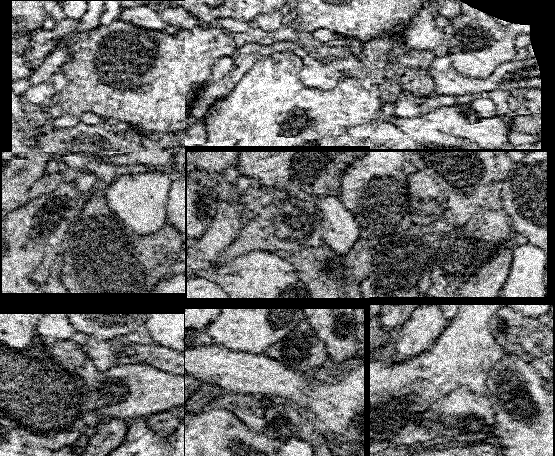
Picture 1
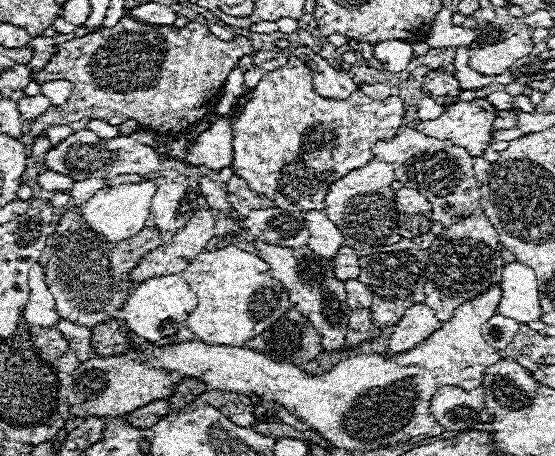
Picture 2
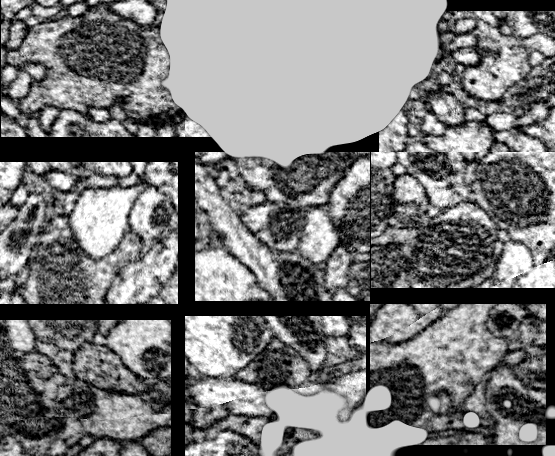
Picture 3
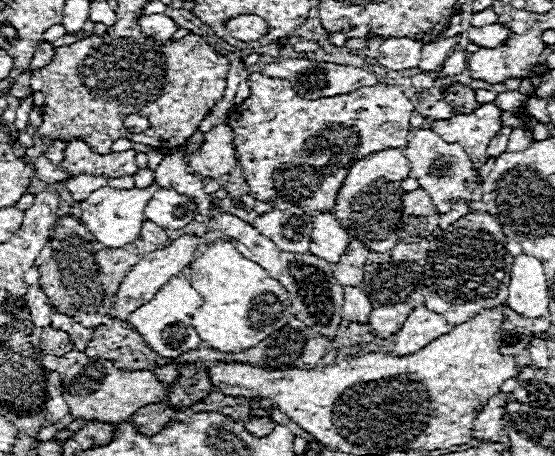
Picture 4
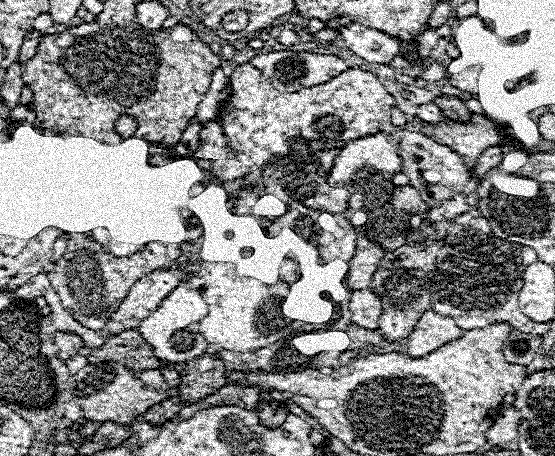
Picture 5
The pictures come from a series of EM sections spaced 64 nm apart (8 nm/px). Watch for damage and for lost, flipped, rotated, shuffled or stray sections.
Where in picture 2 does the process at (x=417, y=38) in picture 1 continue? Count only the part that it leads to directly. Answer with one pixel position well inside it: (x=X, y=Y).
(x=443, y=34)

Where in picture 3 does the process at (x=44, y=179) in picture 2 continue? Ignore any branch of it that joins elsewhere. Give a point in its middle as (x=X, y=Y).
(x=60, y=180)

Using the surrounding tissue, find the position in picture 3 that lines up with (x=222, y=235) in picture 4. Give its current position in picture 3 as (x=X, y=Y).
(x=214, y=232)

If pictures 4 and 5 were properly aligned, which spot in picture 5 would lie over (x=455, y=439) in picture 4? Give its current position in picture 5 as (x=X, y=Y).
(x=463, y=444)

